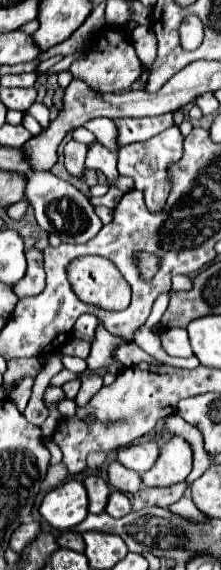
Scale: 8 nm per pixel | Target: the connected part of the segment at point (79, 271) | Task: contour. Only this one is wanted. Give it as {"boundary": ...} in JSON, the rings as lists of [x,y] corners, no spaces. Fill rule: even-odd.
{"boundary":[[[81,256],[73,259],[67,265],[67,279],[83,303],[107,311],[123,311],[131,303],[129,283],[105,257]]]}

